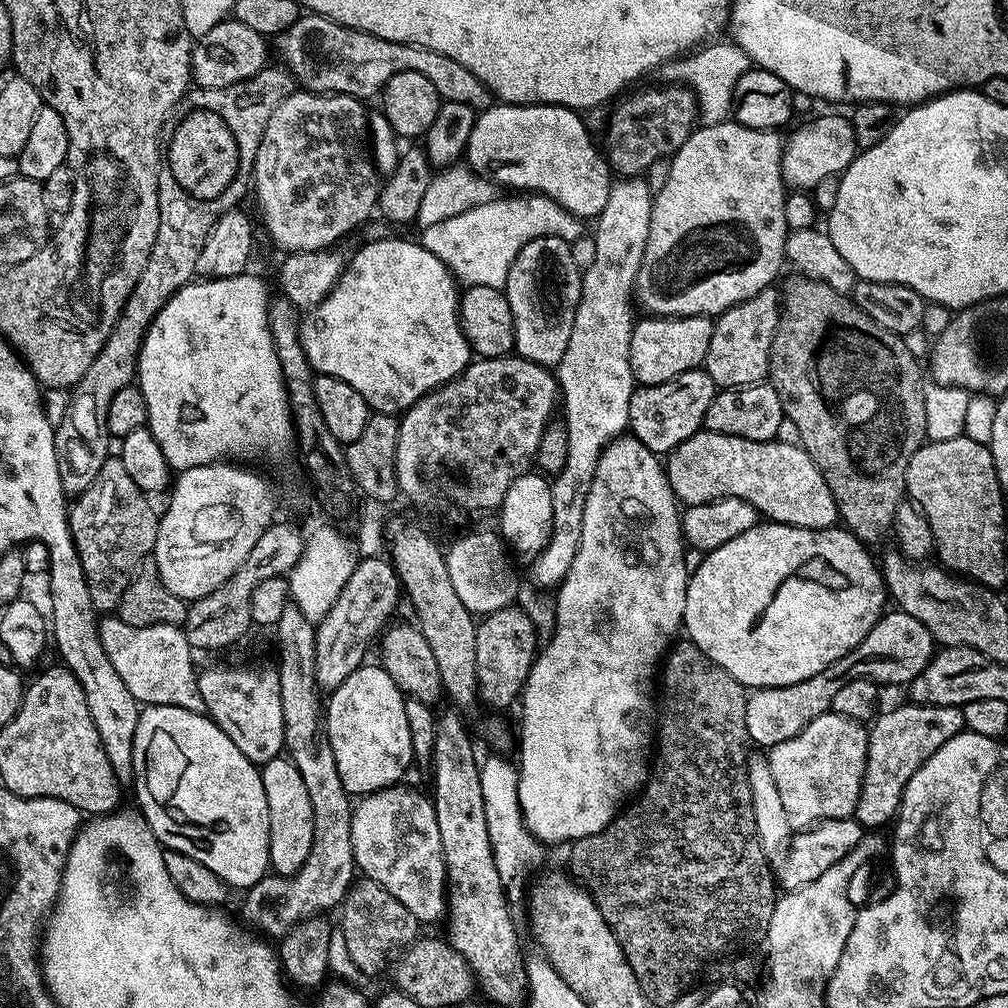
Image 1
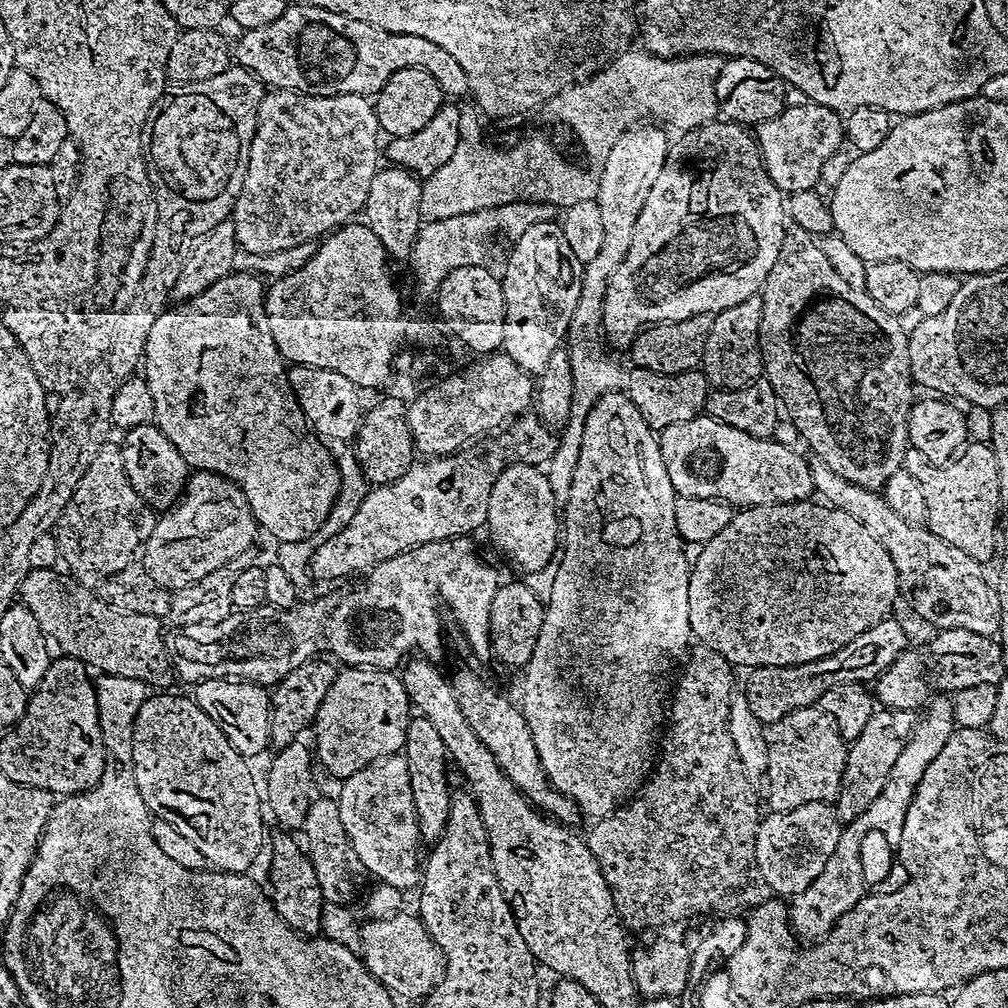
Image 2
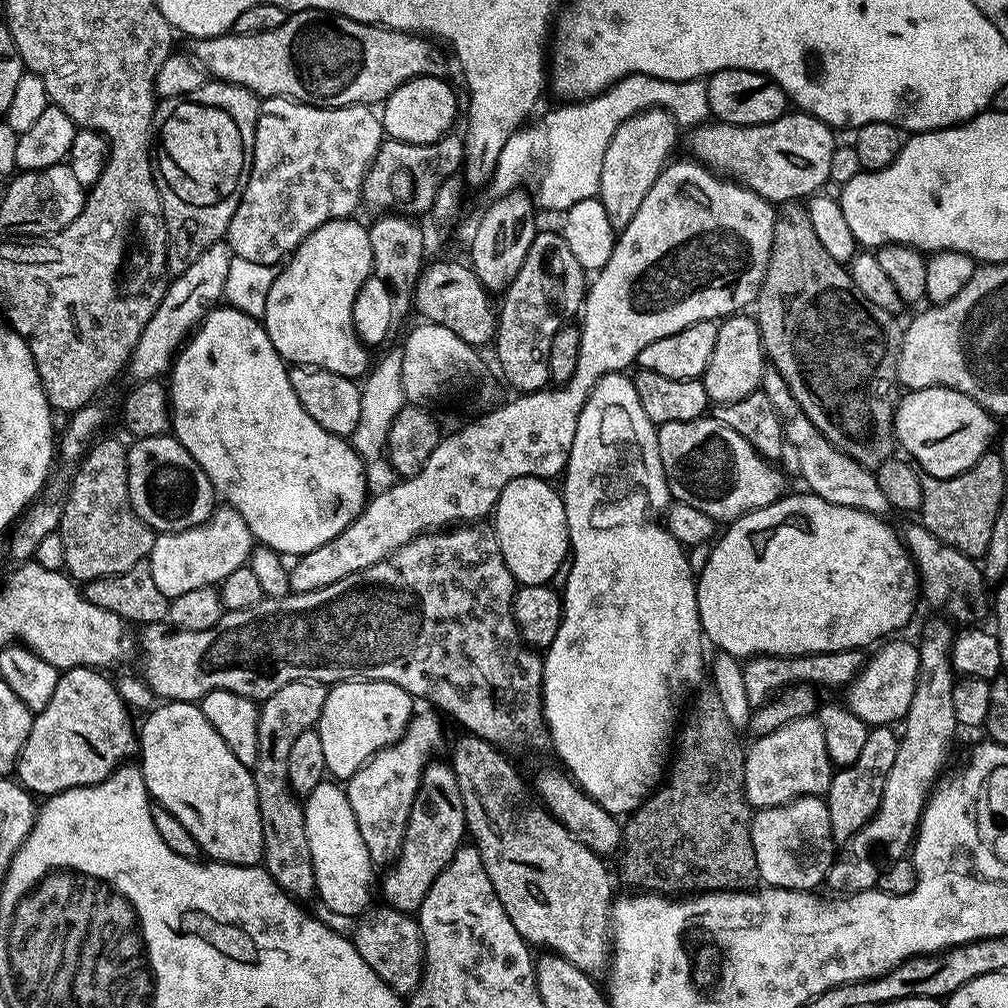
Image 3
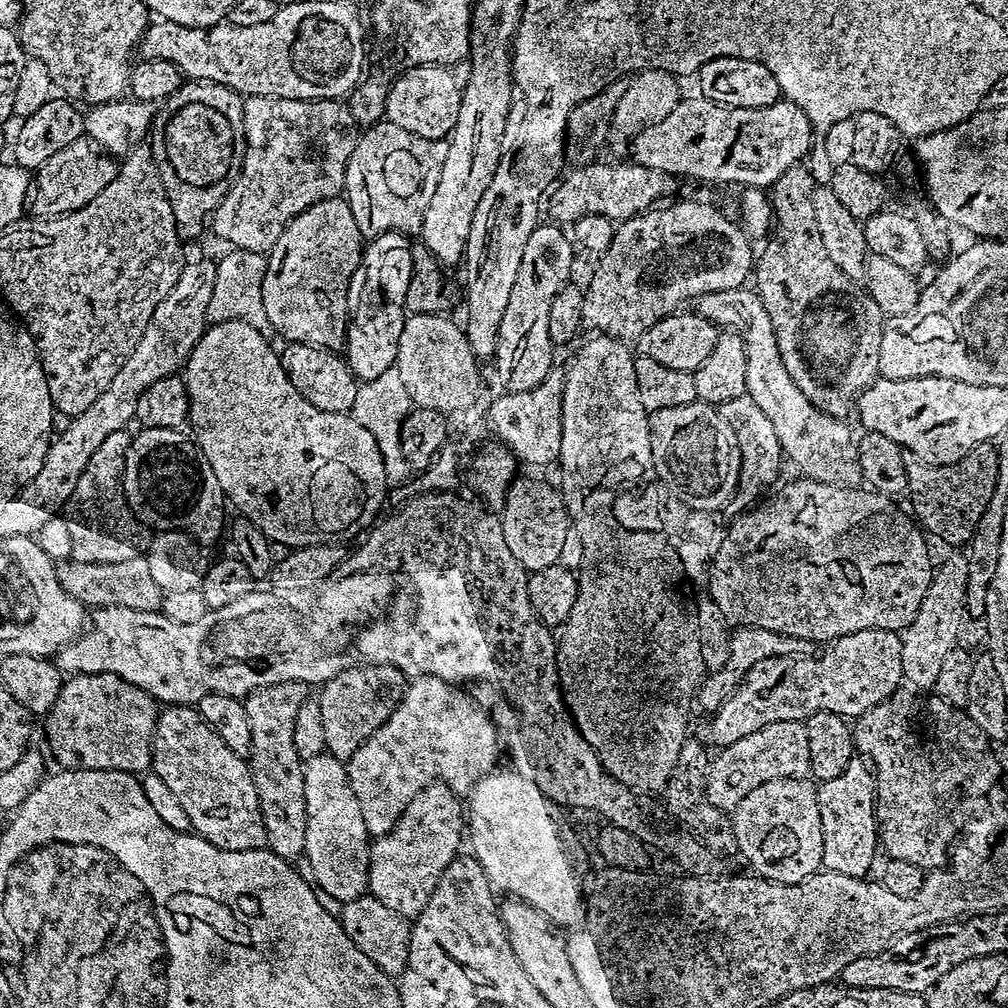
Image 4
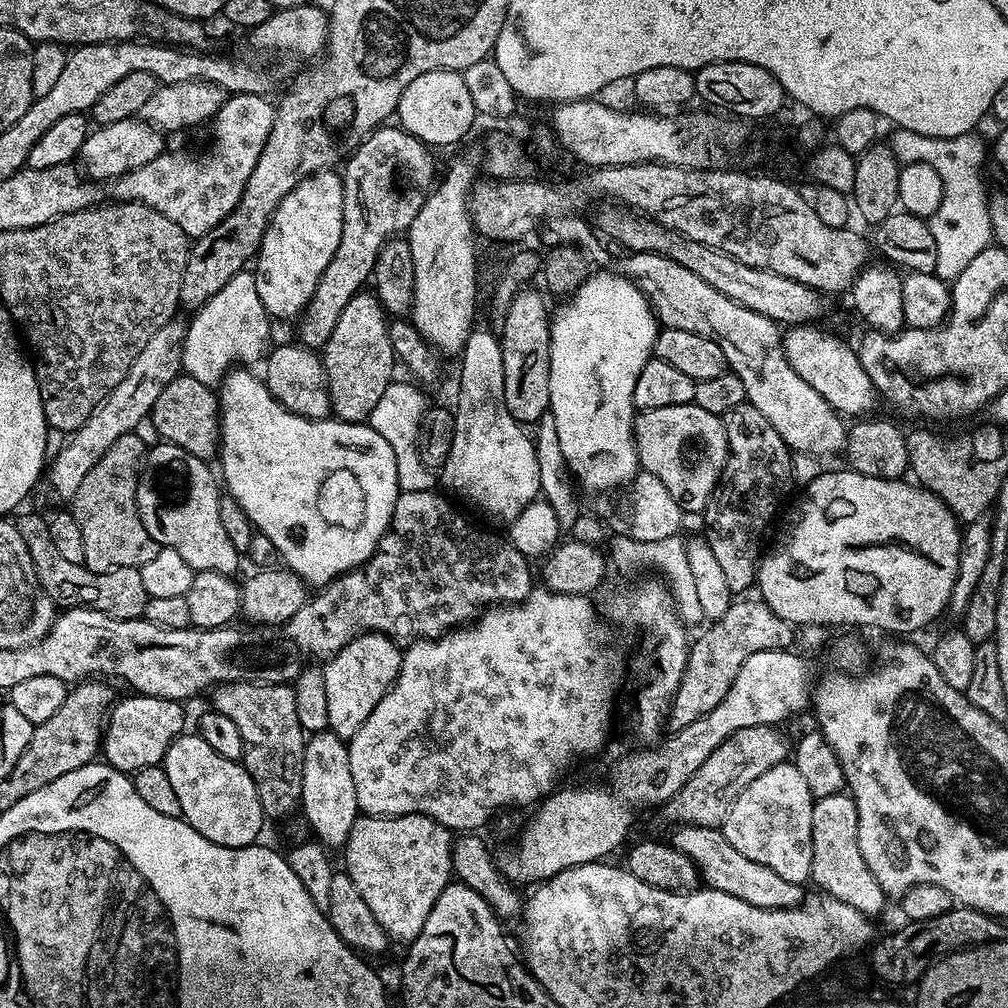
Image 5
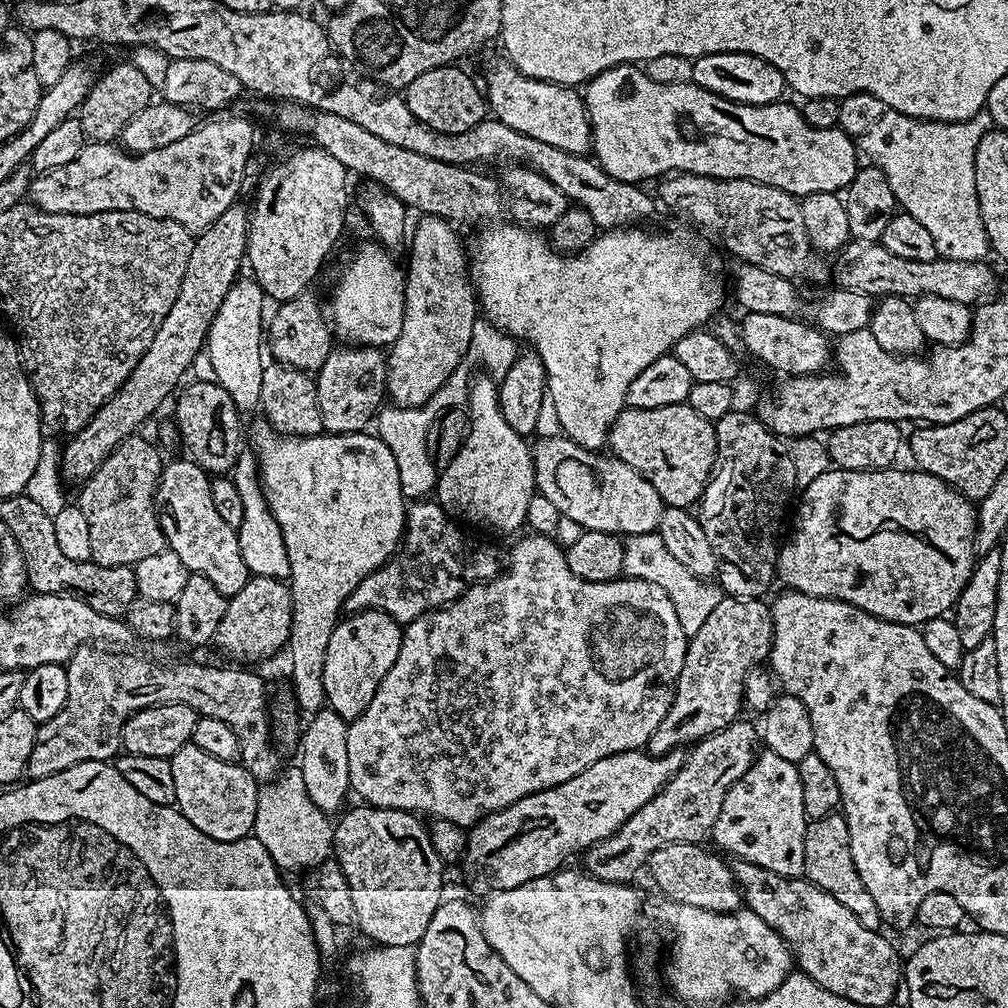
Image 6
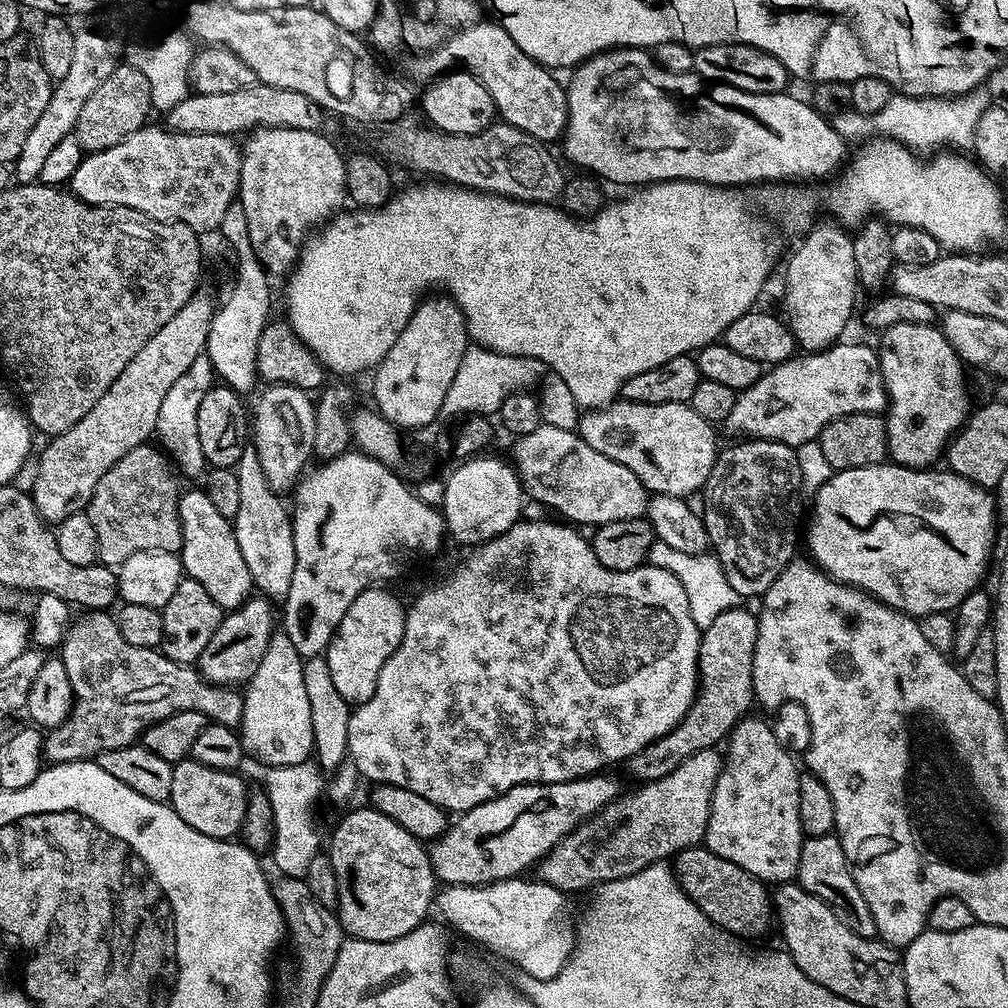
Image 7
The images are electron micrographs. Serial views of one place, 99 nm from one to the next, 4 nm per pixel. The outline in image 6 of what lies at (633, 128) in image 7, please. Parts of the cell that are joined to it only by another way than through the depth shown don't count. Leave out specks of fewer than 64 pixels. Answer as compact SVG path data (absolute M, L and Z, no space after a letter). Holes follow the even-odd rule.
M619 64L602 74L598 74L594 79L583 85L582 95L584 98L584 108L588 111L588 121L592 127L592 146L591 155L606 174L618 178L627 184L640 184L644 180L652 180L655 176L659 178L667 177L669 174L683 174L686 176L709 176L719 180L753 180L766 186L774 186L778 190L786 190L797 198L803 198L810 194L819 192L843 193L852 181L854 175L854 163L852 164L852 155L857 155L858 148L854 143L853 137L841 130L816 129L810 126L803 118L799 107L791 108L785 102L775 104L739 104L733 100L722 98L710 90L706 90L697 84L663 84L654 82L644 73L643 67L635 64Z

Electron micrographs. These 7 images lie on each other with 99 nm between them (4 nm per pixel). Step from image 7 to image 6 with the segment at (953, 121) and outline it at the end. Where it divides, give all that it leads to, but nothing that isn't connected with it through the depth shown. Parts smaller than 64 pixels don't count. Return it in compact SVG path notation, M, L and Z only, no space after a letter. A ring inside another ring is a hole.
M887 109L880 120L858 138L858 148L868 155L869 165L881 168L894 190L897 205L909 212L922 226L926 226L930 238L934 238L936 255L941 260L954 262L974 262L984 260L989 255L990 247L986 227L983 226L979 212L979 196L975 190L975 151L984 134L993 129L993 122L988 110L979 111L972 119L962 123L942 123L940 121L922 121L906 116L900 111Z

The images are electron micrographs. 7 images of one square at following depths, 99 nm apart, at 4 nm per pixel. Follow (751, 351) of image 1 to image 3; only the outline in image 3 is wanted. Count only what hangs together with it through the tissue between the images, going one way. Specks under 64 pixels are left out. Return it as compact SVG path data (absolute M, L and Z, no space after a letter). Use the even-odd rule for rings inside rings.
M748 314L723 317L718 324L714 352L702 377L709 401L716 406L742 402L742 398L754 394L763 385L765 367L764 343L755 319Z

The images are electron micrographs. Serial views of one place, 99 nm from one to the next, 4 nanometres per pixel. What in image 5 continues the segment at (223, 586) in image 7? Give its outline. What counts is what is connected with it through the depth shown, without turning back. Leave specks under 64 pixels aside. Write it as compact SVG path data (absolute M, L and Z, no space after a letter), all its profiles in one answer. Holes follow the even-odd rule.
M163 442L152 444L147 449L137 482L137 512L146 534L155 544L174 550L193 573L217 572L235 577L242 553L234 550L234 542L230 542L222 526L218 515L222 488L217 473L213 469L212 473L208 467L209 461L199 460L178 446Z

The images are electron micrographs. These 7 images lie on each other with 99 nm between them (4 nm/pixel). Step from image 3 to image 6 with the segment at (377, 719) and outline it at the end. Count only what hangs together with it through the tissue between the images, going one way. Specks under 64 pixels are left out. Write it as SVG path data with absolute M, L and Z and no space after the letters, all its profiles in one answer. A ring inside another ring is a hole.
M378 608L345 615L330 634L330 643L326 646L322 682L327 707L347 722L358 719L362 710L370 706L370 698L374 698L390 666L394 666L394 658L398 658L403 637L404 628L401 624Z

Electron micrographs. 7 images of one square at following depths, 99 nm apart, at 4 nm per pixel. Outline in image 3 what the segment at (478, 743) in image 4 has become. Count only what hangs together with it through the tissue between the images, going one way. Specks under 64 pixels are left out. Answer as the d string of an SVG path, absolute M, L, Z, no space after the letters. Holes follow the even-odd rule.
M432 712L413 715L407 730L398 740L372 756L346 781L350 809L357 820L366 850L376 866L391 865L400 855L412 803L420 791L420 781L424 779L424 767L433 759L432 752L438 751L444 740L444 732L440 729L441 717Z

